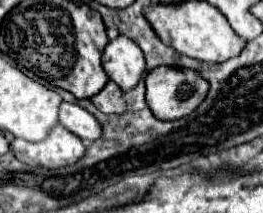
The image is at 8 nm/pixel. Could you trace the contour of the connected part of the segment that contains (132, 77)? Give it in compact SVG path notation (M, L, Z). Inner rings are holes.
M119 35L117 39L109 41L103 51L103 69L121 91L129 91L139 83L145 71L143 51L139 51L131 39Z

